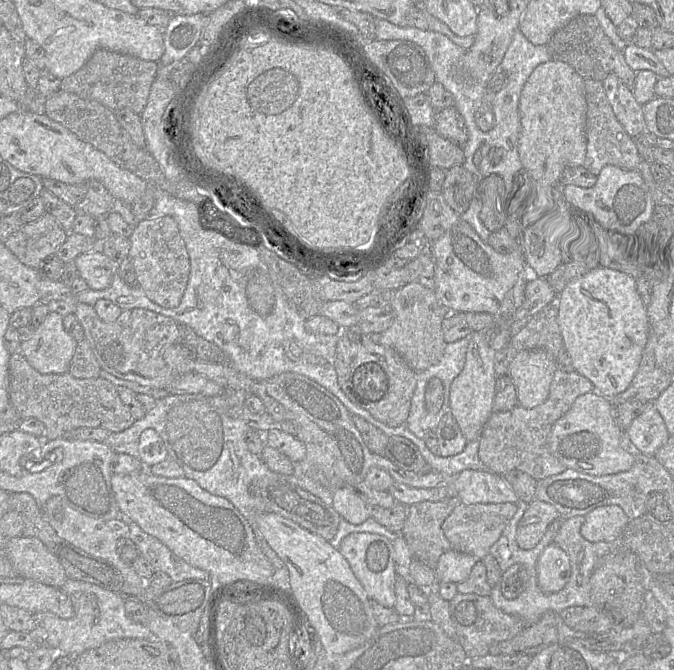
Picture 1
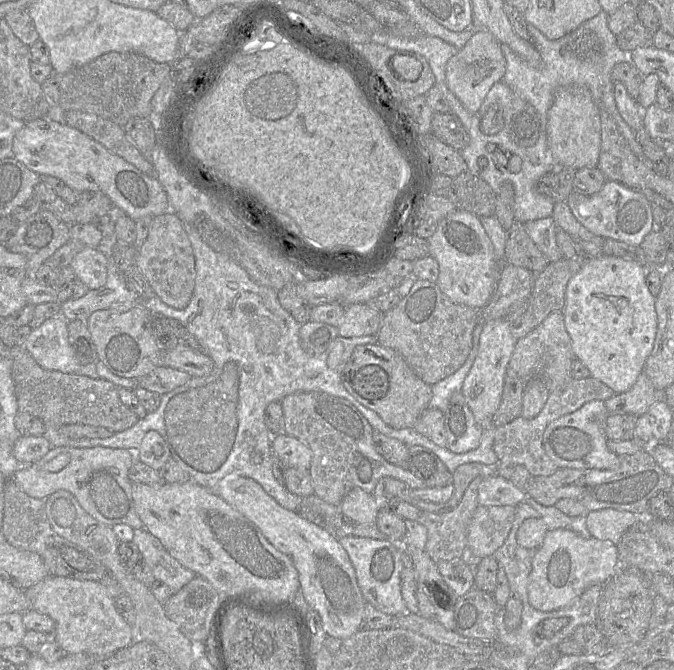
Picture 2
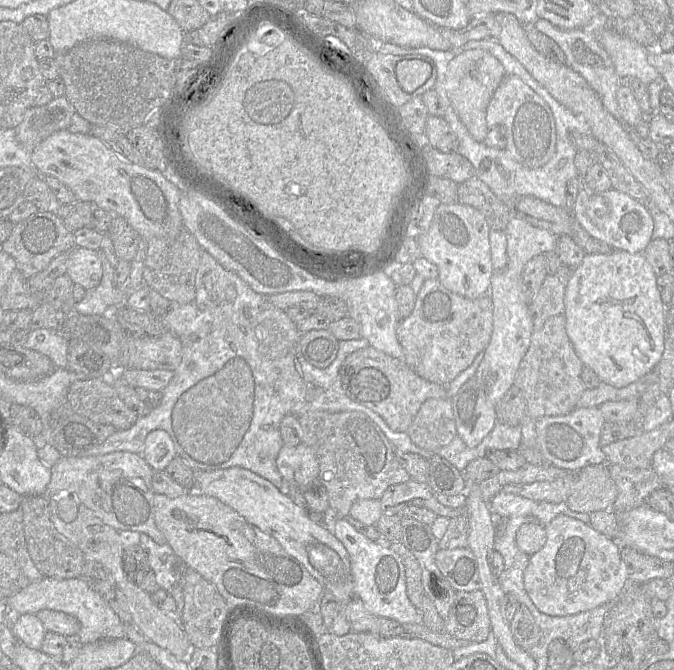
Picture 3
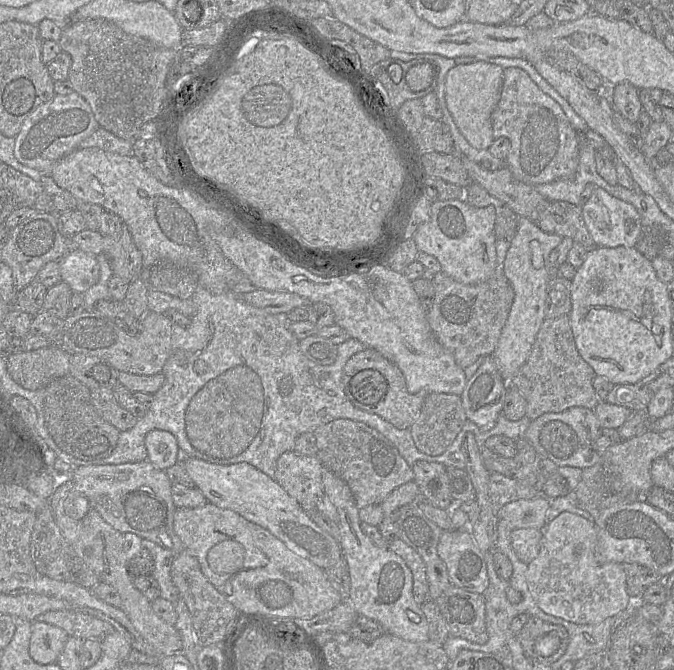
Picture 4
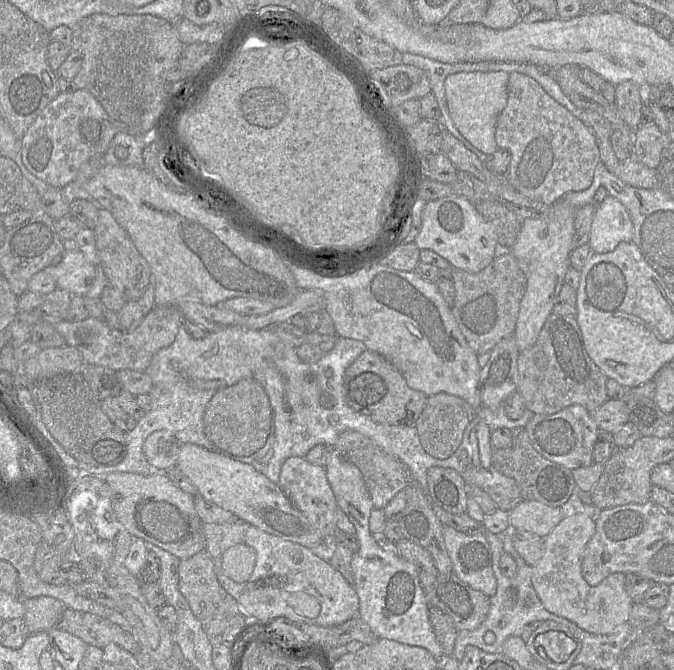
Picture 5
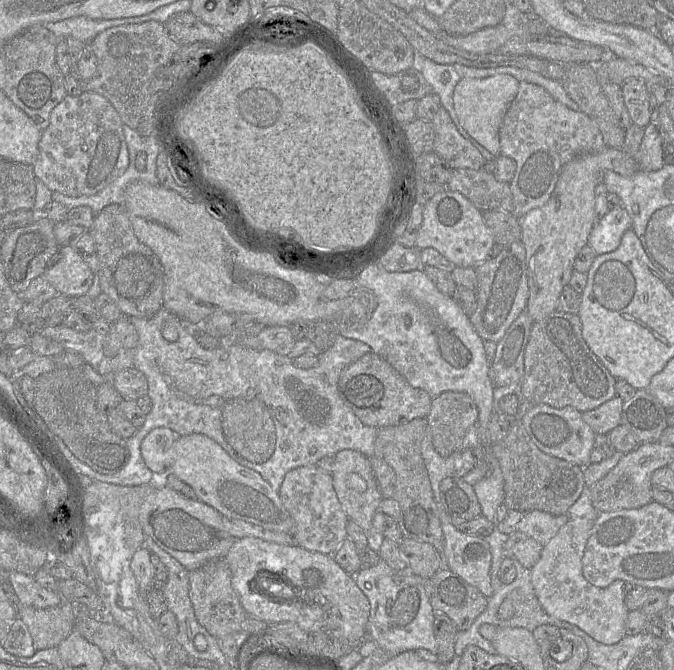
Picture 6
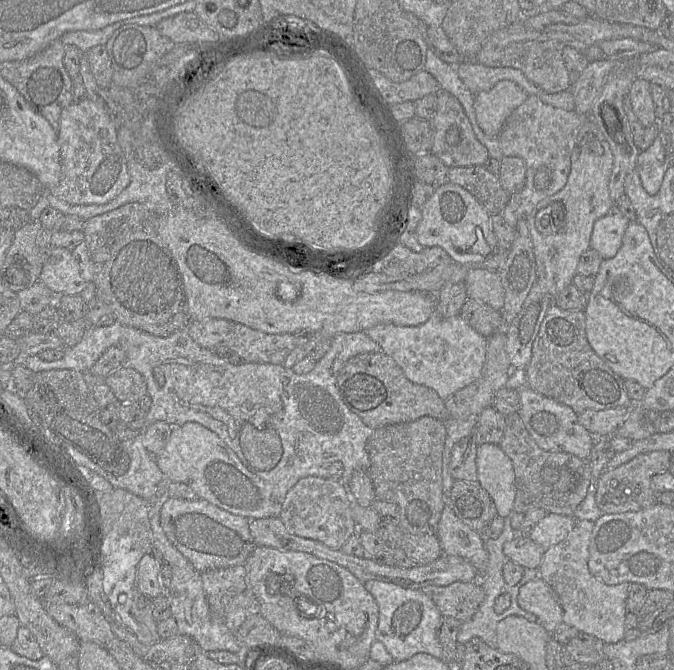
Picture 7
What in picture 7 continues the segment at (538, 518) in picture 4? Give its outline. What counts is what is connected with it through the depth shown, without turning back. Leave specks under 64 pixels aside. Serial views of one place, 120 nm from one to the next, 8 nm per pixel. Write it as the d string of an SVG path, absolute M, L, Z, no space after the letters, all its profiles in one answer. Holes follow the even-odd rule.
M547 514L527 536L546 550L561 542L571 532L576 522L573 516Z

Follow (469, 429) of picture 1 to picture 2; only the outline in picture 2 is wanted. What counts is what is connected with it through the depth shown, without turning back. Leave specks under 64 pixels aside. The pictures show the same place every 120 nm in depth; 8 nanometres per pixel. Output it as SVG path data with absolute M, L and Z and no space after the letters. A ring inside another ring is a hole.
M497 318L484 324L477 356L461 388L475 420L482 427L492 426L492 417L502 400L508 364L517 341L511 334L510 321L507 318Z

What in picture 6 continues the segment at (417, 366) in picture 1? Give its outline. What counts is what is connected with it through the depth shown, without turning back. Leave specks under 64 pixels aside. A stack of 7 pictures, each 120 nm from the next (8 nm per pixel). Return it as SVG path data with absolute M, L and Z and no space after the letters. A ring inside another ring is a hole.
M521 240L505 246L496 257L489 257L475 266L477 275L477 307L469 315L477 334L484 341L498 343L511 324L526 309L529 297L529 286L526 265L526 250Z

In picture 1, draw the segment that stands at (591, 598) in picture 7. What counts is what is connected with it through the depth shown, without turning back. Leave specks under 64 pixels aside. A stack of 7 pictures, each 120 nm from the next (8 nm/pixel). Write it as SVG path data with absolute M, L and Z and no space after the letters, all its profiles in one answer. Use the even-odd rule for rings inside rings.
M549 544L536 563L538 587L545 593L558 592L569 580L571 567L567 553L557 544Z

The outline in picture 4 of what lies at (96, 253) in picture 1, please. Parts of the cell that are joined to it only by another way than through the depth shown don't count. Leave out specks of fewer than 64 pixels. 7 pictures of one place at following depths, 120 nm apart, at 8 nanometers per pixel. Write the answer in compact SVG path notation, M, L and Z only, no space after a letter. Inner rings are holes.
M73 246L60 260L60 274L72 291L84 293L99 279L97 256Z

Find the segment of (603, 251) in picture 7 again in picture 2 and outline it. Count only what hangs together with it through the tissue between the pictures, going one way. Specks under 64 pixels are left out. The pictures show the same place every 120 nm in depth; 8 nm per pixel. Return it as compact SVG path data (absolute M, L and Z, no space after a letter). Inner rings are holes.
M606 180L602 189L590 196L572 192L566 202L583 226L603 238L639 247L644 237L654 230L654 219L649 201L639 191L616 181Z

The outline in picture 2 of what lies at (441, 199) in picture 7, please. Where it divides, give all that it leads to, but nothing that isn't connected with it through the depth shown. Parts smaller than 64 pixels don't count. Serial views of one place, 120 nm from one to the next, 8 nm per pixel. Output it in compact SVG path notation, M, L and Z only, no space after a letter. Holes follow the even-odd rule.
M456 209L440 221L434 234L427 240L429 255L438 262L439 275L436 283L440 290L455 303L475 309L483 308L494 293L501 264L496 260L494 246L481 223L481 218L471 212Z

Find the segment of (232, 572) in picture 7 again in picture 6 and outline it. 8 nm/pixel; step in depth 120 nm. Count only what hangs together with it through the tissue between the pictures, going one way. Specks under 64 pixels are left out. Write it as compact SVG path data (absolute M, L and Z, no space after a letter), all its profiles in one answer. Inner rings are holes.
M224 559L212 560L189 572L189 598L199 624L218 640L229 634L242 631L247 613L232 588L231 570Z

